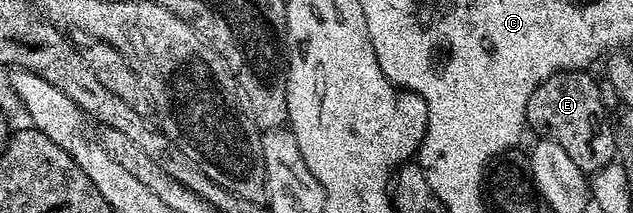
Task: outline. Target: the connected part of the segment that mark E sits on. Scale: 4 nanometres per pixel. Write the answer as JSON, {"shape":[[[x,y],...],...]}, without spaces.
{"shape":[[[586,70],[560,71],[552,74],[546,81],[540,82],[538,88],[531,93],[527,100],[527,127],[538,133],[540,136],[549,138],[554,143],[562,144],[569,155],[576,154],[573,158],[574,164],[586,176],[591,176],[600,171],[606,164],[615,159],[616,138],[604,112],[602,92],[597,82]]]}

